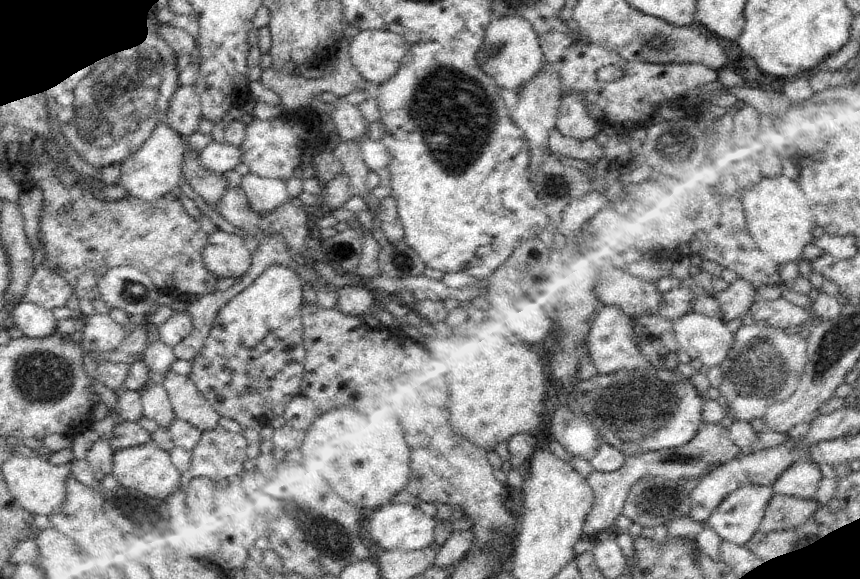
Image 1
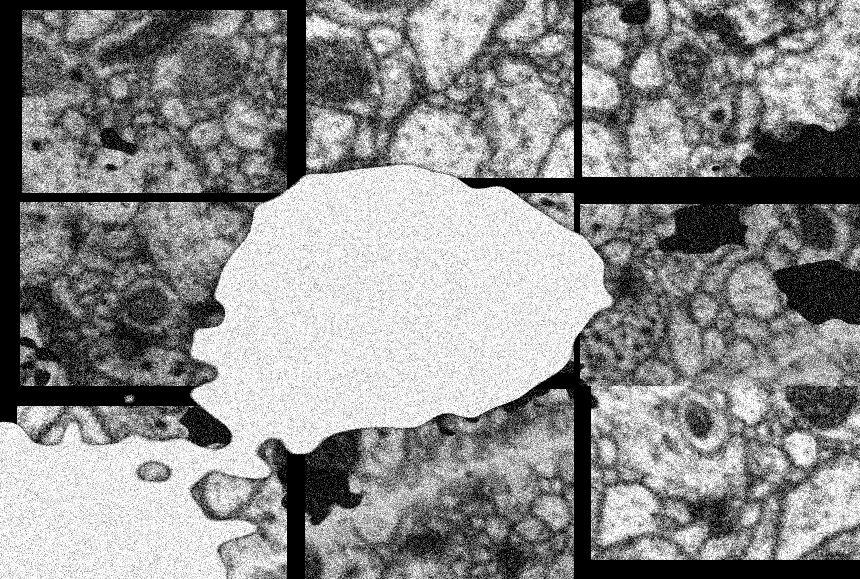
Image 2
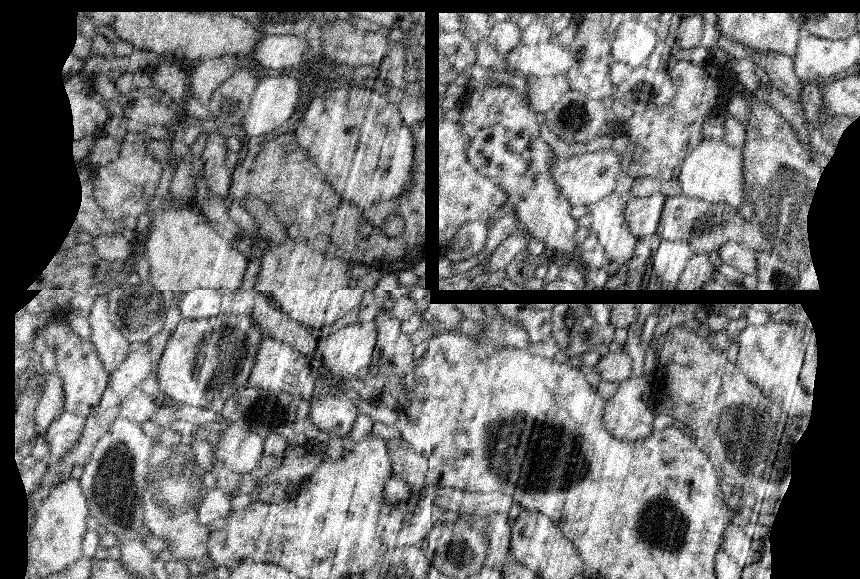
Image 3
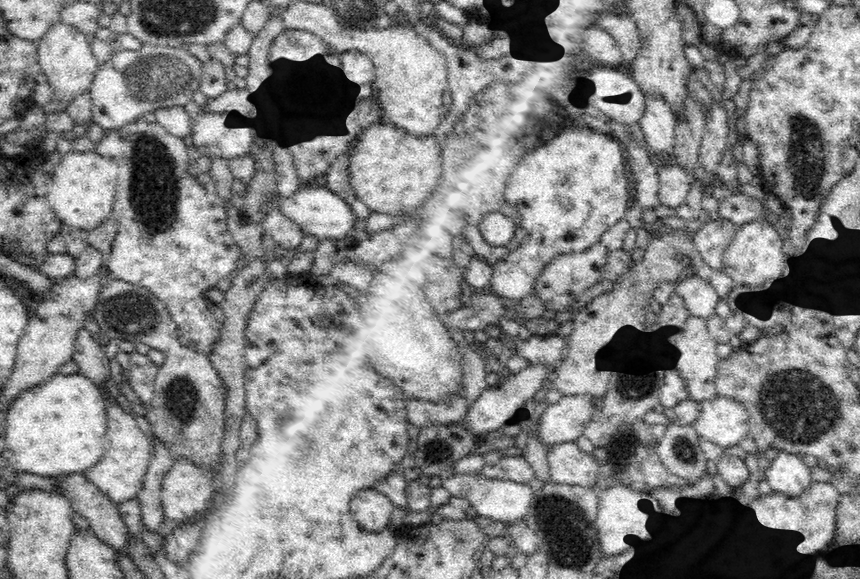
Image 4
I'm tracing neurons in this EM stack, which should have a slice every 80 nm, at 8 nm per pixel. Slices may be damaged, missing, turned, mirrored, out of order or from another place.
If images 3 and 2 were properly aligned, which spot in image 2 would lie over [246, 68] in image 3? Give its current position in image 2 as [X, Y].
[624, 56]

